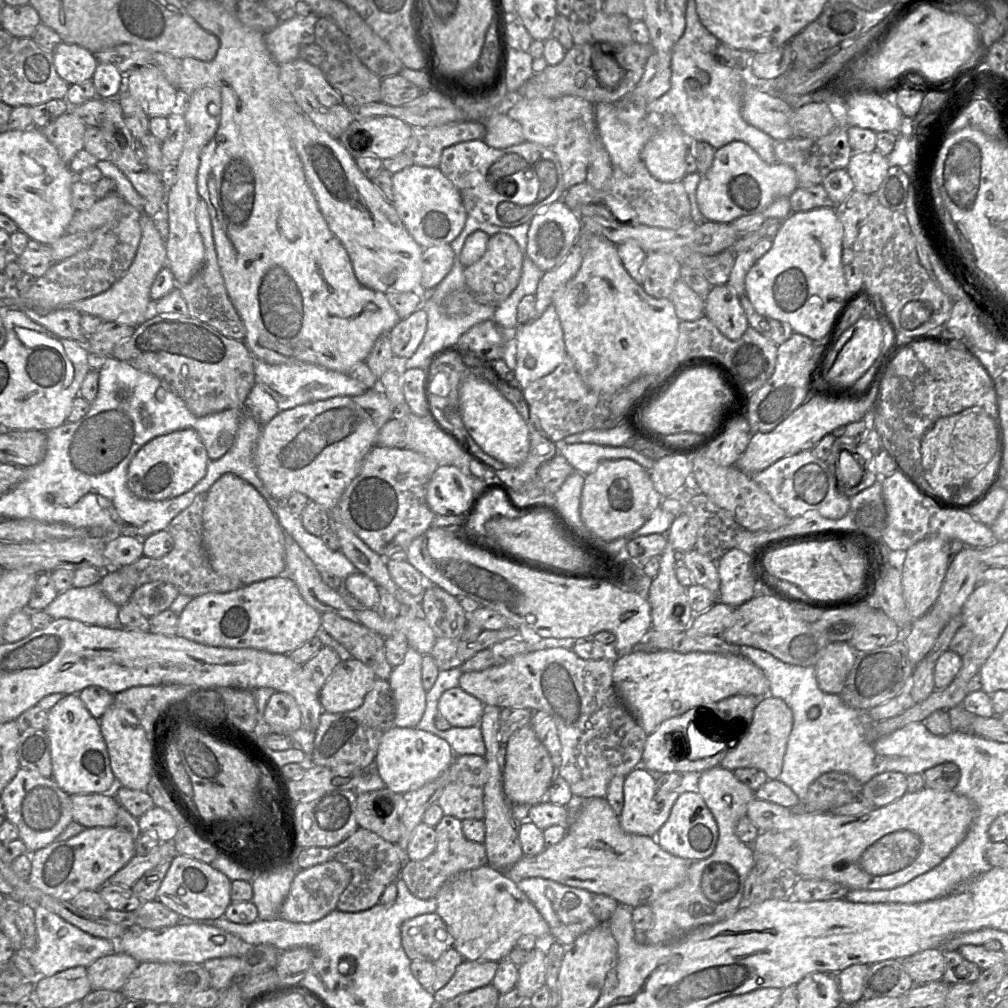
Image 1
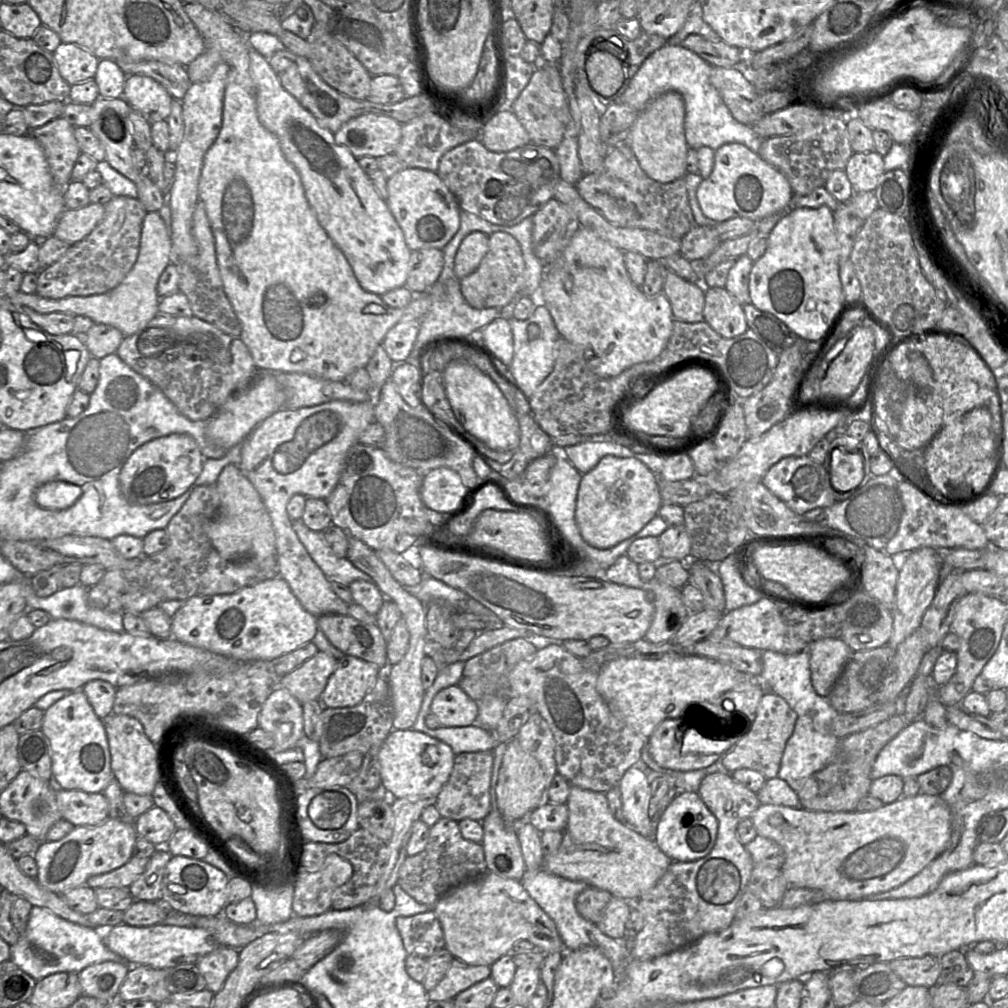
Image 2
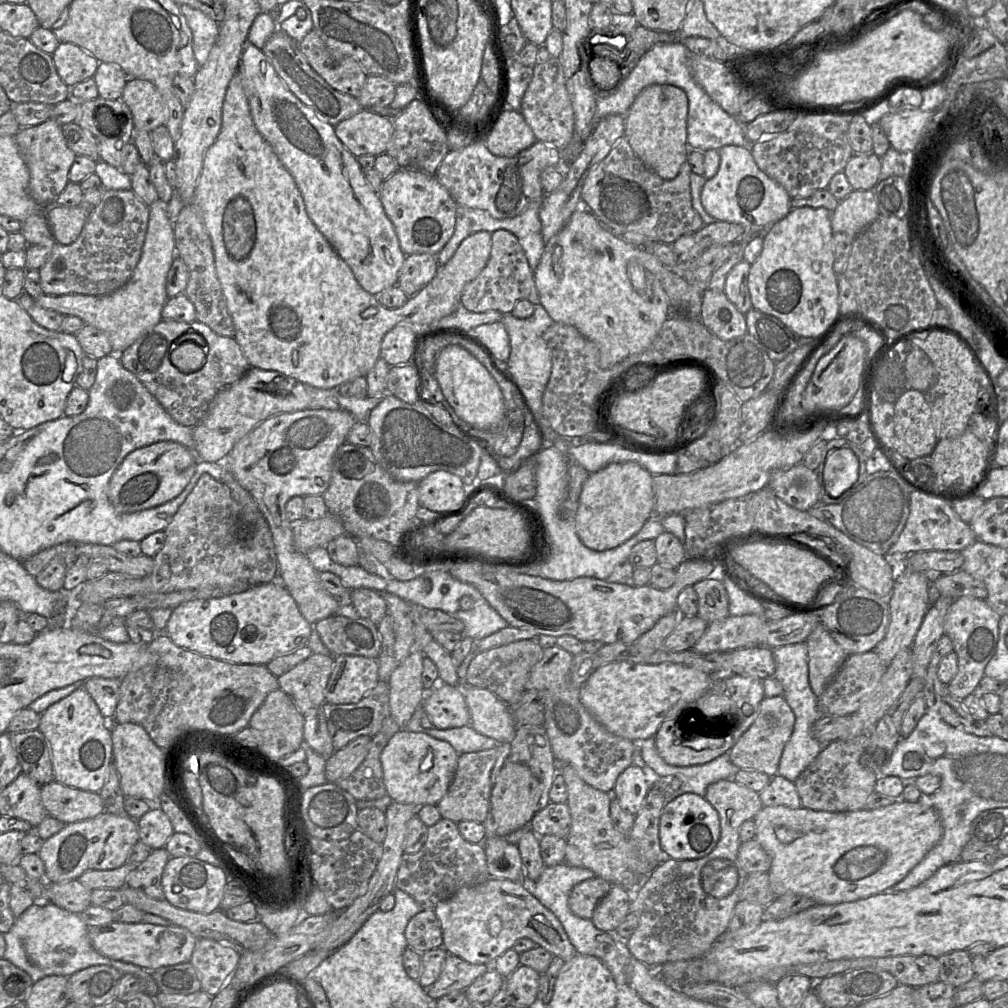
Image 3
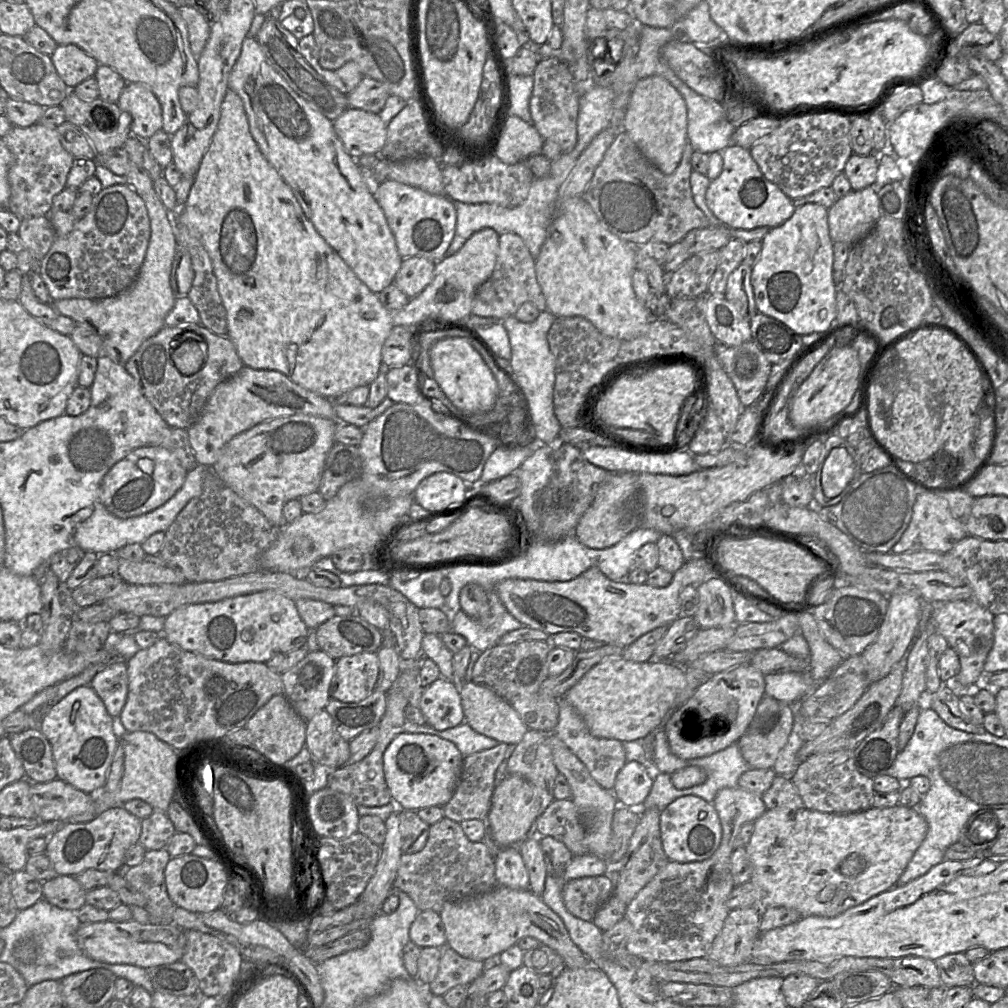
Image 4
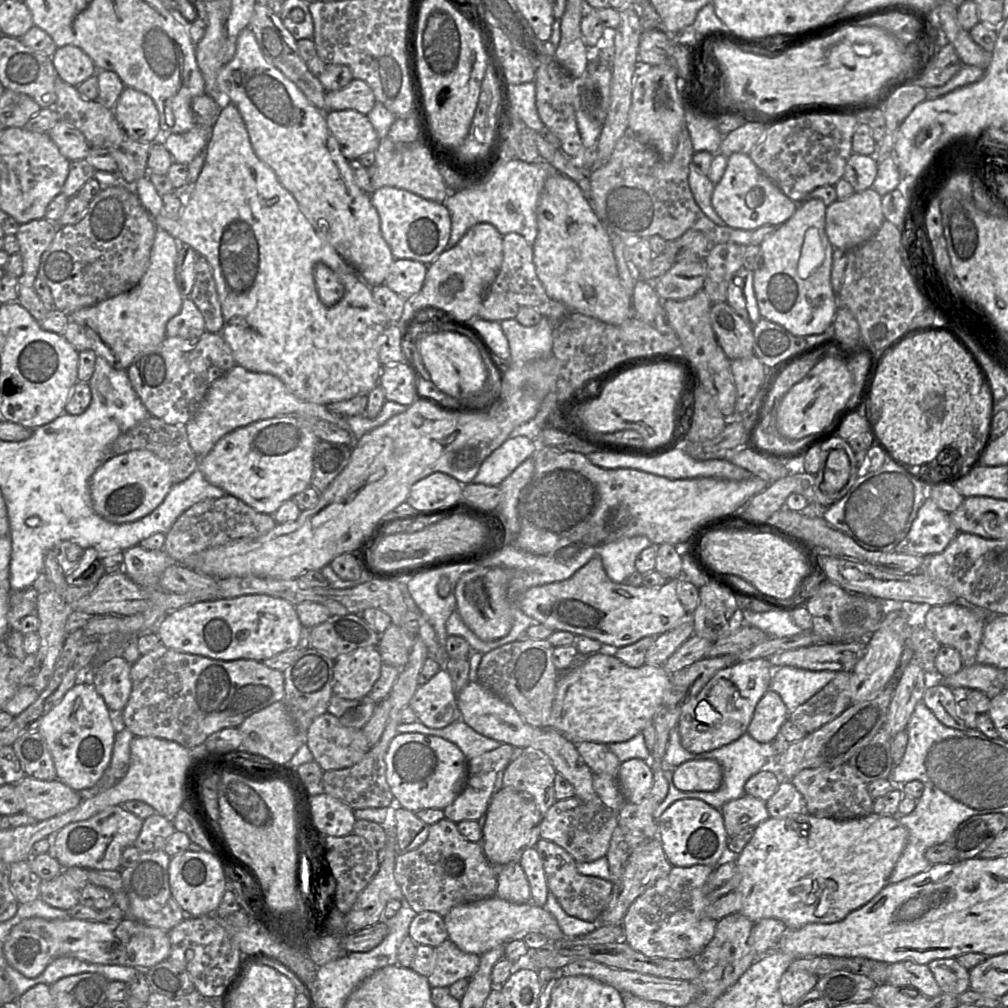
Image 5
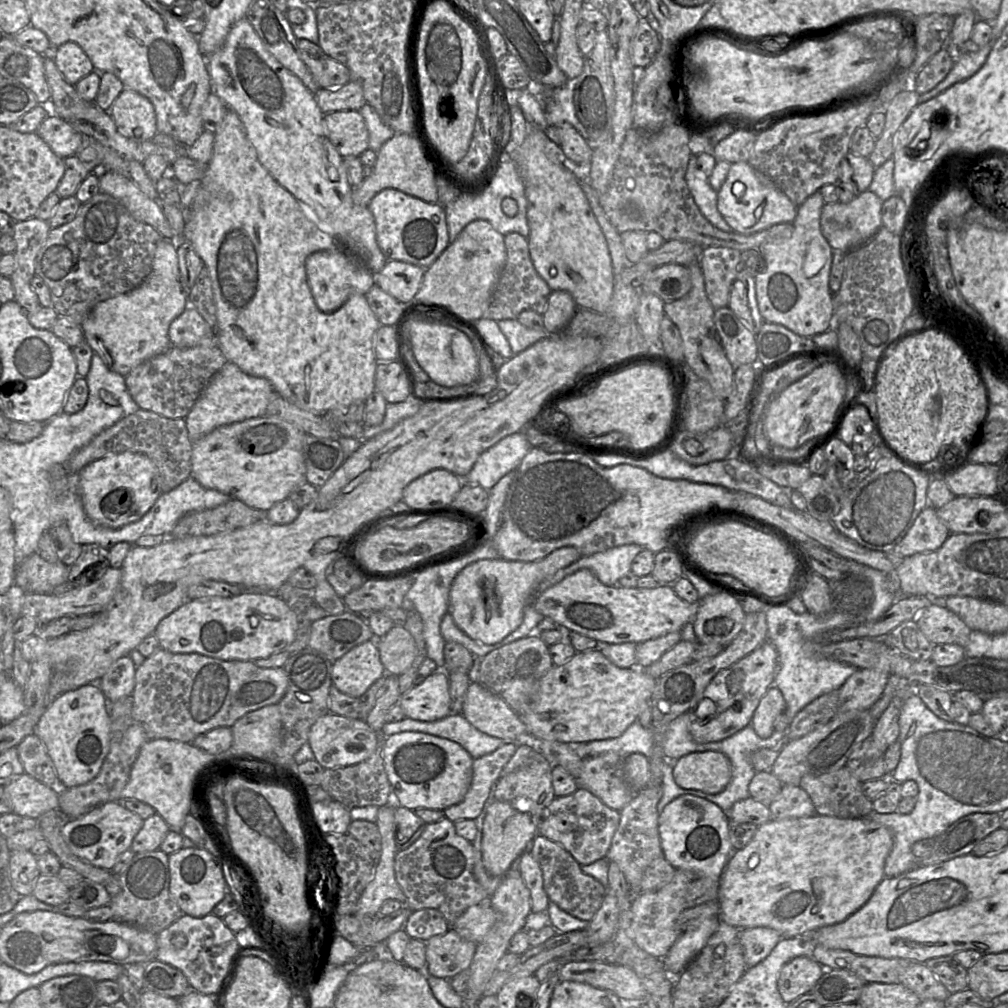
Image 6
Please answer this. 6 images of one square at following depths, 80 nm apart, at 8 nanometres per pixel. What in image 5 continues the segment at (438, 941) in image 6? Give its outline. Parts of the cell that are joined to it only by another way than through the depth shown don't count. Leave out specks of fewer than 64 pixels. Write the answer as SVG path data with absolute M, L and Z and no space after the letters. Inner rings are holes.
M449 939L434 949L435 966L428 977L432 988L448 988L460 979L470 979L480 964L479 955L462 951Z

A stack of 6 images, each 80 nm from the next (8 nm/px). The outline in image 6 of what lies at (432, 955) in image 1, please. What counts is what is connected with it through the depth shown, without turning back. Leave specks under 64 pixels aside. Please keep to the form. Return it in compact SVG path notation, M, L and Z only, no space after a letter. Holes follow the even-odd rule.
M423 908L412 911L403 928L410 938L426 942L435 935L446 933L450 925L438 910Z

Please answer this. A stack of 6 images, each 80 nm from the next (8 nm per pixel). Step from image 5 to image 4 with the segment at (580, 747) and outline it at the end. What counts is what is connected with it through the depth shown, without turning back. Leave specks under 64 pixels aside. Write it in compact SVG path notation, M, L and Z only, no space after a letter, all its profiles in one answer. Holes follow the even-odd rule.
M563 698L559 700L558 721L553 733L586 766L592 778L602 788L612 791L618 772L627 762L621 741L591 735L577 711Z

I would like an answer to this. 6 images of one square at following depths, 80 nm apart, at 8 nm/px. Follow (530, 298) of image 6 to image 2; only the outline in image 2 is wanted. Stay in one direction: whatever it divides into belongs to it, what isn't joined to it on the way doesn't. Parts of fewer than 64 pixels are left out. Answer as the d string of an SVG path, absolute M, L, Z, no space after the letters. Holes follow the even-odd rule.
M505 232L488 236L489 249L479 267L460 280L461 292L466 302L476 309L498 308L508 305L524 285L525 263L519 242Z

